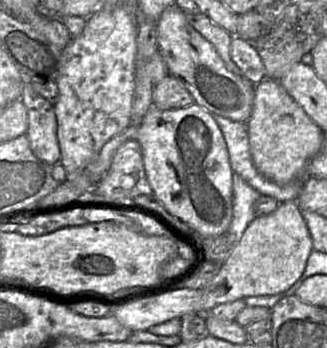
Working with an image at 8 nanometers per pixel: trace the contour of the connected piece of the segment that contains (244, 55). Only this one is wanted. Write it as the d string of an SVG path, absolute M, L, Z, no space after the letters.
M233 36L230 55L243 77L252 84L257 85L266 78L264 64L253 43Z

